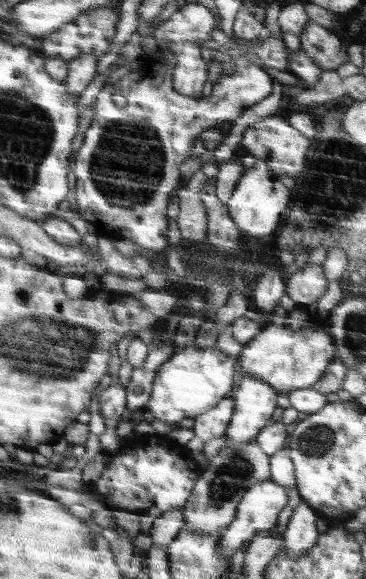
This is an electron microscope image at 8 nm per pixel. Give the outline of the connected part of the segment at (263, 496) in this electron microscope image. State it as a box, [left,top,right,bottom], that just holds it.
[219,478,287,559]

